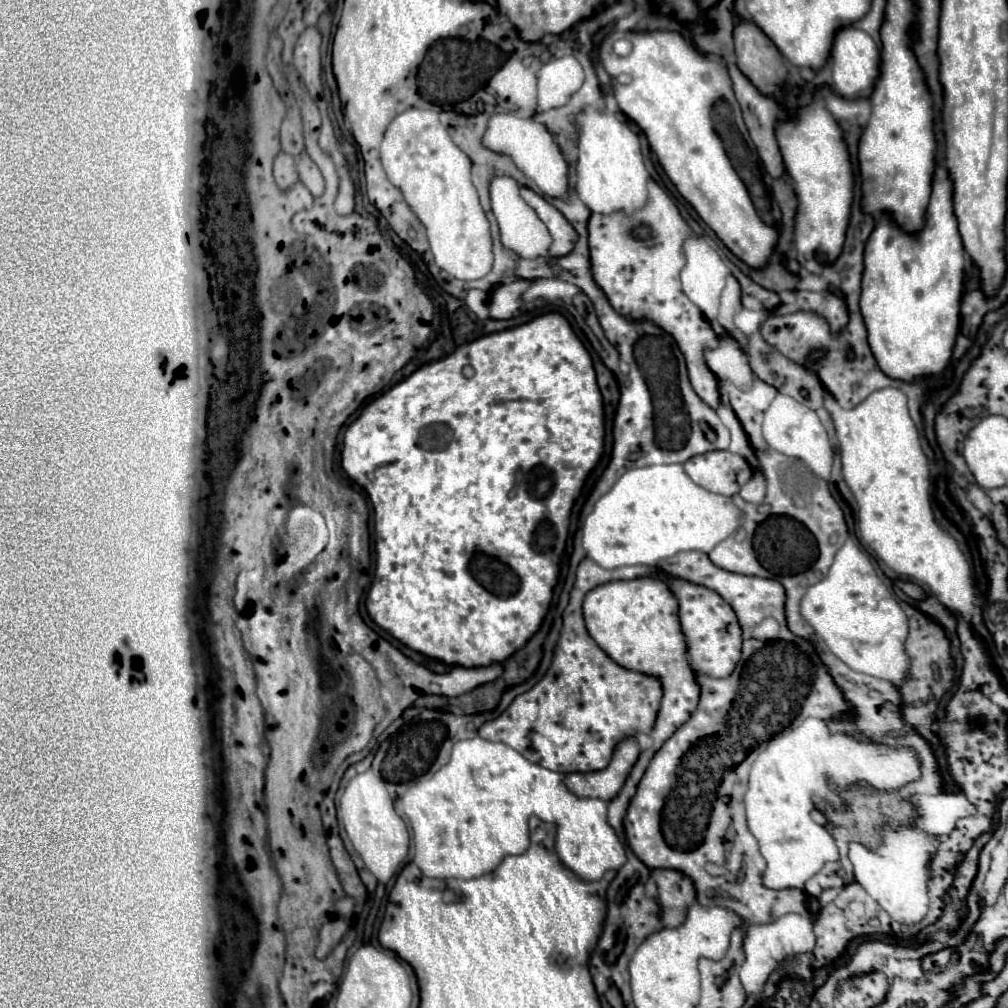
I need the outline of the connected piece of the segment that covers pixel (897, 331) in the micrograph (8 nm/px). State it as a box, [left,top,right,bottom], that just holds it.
[859,167,965,383]

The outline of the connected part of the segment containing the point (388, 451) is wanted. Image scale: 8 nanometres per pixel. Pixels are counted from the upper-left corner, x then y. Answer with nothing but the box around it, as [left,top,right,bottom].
[341,313,604,667]

